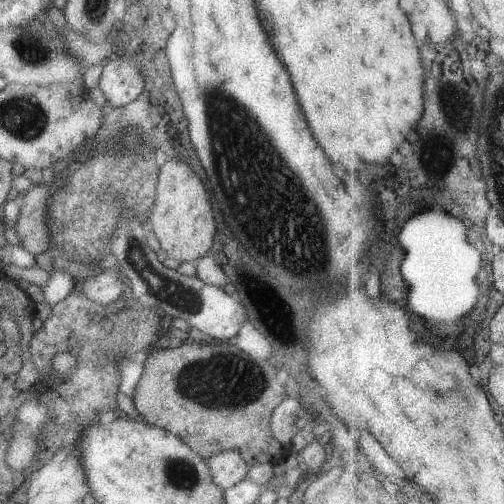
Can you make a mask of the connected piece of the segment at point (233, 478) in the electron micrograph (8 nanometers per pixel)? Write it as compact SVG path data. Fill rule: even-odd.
M236 450L214 454L208 462L207 470L211 474L211 480L222 491L243 480L248 469Z

